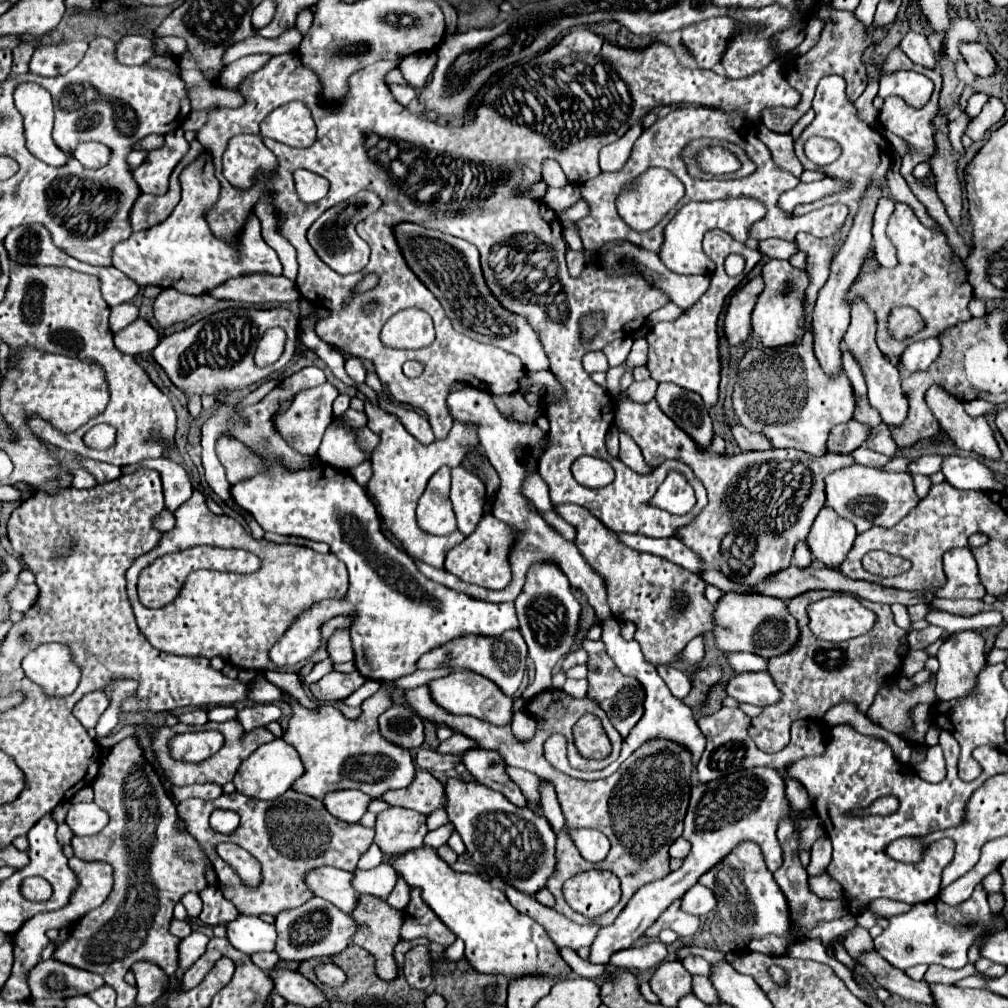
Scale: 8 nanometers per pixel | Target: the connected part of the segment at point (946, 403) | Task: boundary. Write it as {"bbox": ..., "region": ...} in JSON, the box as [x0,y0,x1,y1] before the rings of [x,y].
{"bbox":[928,386,1000,460],"region":[[[934,386],[928,390],[928,406],[936,420],[940,422],[942,430],[948,432],[950,440],[960,450],[974,452],[988,460],[1000,460],[1000,448],[996,444],[994,432],[988,426],[986,418],[972,418],[964,412],[960,400],[952,398],[944,388]]]}

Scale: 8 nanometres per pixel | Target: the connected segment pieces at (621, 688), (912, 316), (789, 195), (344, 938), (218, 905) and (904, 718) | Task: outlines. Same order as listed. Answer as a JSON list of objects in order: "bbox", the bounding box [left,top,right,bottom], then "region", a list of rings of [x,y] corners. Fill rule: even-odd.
[{"bbox":[584,640,644,736],"region":[[[584,640],[584,648],[588,650],[588,696],[594,698],[608,714],[610,722],[614,724],[614,728],[620,732],[620,736],[628,736],[628,732],[636,726],[636,722],[642,718],[644,714],[644,688],[640,688],[638,680],[632,680],[630,676],[624,676],[616,664],[612,662],[612,658],[604,652],[604,642],[592,642],[592,640]]]},{"bbox":[890,308,922,340],"region":[[[894,308],[890,314],[890,332],[897,340],[904,340],[912,336],[916,330],[922,328],[922,318],[912,308]],[[908,332],[908,334],[906,334]]]},{"bbox":[778,178,848,212],"region":[[[824,178],[820,182],[810,182],[810,184],[804,184],[800,182],[796,188],[784,192],[778,200],[780,208],[784,212],[792,212],[794,206],[798,204],[804,204],[804,202],[814,202],[814,200],[820,200],[828,194],[836,194],[836,192],[842,192],[848,188],[848,182],[842,182],[842,180],[836,180],[836,178]]]},{"bbox":[276,896,358,962],"region":[[[314,896],[300,908],[280,912],[276,916],[276,930],[278,930],[276,942],[278,956],[286,962],[304,962],[310,958],[336,956],[342,950],[346,950],[350,946],[350,938],[358,930],[358,924],[350,914],[342,912],[334,904],[328,904],[328,900]]]},{"bbox":[200,886,238,937],"region":[[[208,886],[204,892],[200,892],[200,900],[204,904],[200,920],[208,926],[215,926],[213,927],[215,937],[225,937],[226,927],[218,924],[228,924],[238,916],[234,904],[222,896],[218,886]]]},{"bbox":[866,680,934,734],"region":[[[934,680],[918,686],[912,692],[902,692],[894,682],[888,682],[888,686],[882,686],[882,690],[878,692],[866,716],[878,726],[894,734],[902,734],[910,730],[908,710],[918,702],[924,702],[924,704],[934,702]]]}]

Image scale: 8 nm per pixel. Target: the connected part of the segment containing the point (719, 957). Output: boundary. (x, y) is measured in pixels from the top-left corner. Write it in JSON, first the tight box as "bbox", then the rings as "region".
{"bbox":[684,947,725,964],"region":[[[684,947],[684,948],[694,948],[693,955],[702,956],[710,964],[714,964],[716,962],[725,960],[725,954],[718,950],[700,947]]]}

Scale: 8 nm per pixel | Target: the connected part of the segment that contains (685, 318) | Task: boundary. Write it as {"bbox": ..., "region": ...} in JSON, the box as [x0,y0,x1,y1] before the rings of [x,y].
{"bbox":[646,229,762,406],"region":[[[714,229],[708,231],[703,239],[703,249],[707,256],[716,263],[712,273],[712,284],[708,292],[678,320],[656,324],[646,342],[650,346],[648,370],[656,382],[672,382],[680,388],[698,392],[704,398],[706,406],[716,406],[718,402],[718,386],[720,386],[720,352],[718,352],[718,318],[724,308],[726,296],[746,278],[746,272],[738,278],[730,278],[724,270],[725,258],[731,253],[738,253],[746,258],[746,270],[750,272],[761,260],[762,254],[756,249],[748,248],[743,242],[734,240],[729,234]]]}

